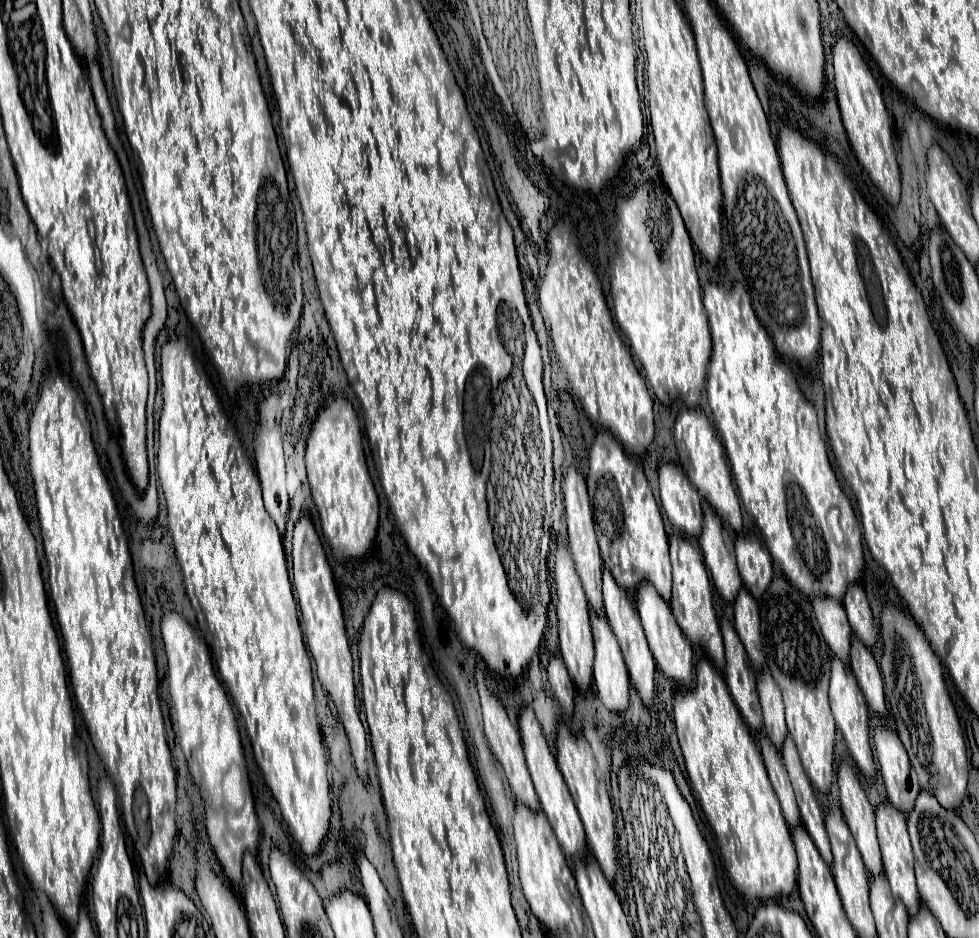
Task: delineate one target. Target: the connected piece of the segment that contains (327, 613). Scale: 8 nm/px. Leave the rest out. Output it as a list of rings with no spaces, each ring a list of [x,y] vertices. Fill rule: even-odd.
[[[303,514],[295,524],[293,532],[293,584],[299,596],[299,606],[303,614],[305,626],[305,642],[317,664],[317,676],[323,688],[329,692],[329,698],[345,726],[345,732],[351,742],[351,752],[357,764],[357,772],[363,780],[367,780],[367,762],[365,762],[365,730],[357,714],[357,696],[353,686],[353,658],[349,652],[349,642],[345,634],[345,620],[339,602],[339,594],[333,582],[333,574],[327,562],[327,554],[323,550],[321,538],[315,530],[309,514]]]

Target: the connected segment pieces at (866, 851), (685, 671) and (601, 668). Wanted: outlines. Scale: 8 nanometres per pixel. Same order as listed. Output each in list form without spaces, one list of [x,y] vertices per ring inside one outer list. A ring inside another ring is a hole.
[[[841,760],[837,774],[839,774],[841,810],[859,846],[865,868],[871,874],[881,874],[883,862],[881,862],[881,850],[879,850],[879,842],[875,834],[875,812],[865,796],[865,790],[859,782],[855,768],[847,760]]]
[[[643,580],[637,588],[637,610],[645,628],[645,636],[649,642],[649,648],[653,652],[653,658],[657,662],[657,668],[667,674],[669,678],[677,680],[679,684],[691,684],[693,680],[693,650],[691,650],[691,642],[687,640],[687,636],[683,634],[683,630],[679,628],[673,610],[669,606],[669,602],[665,602],[661,598],[661,594],[653,588],[653,584],[649,584],[647,580]]]
[[[591,612],[591,628],[595,638],[595,684],[599,700],[613,712],[625,712],[629,706],[629,672],[619,642],[605,614]]]

